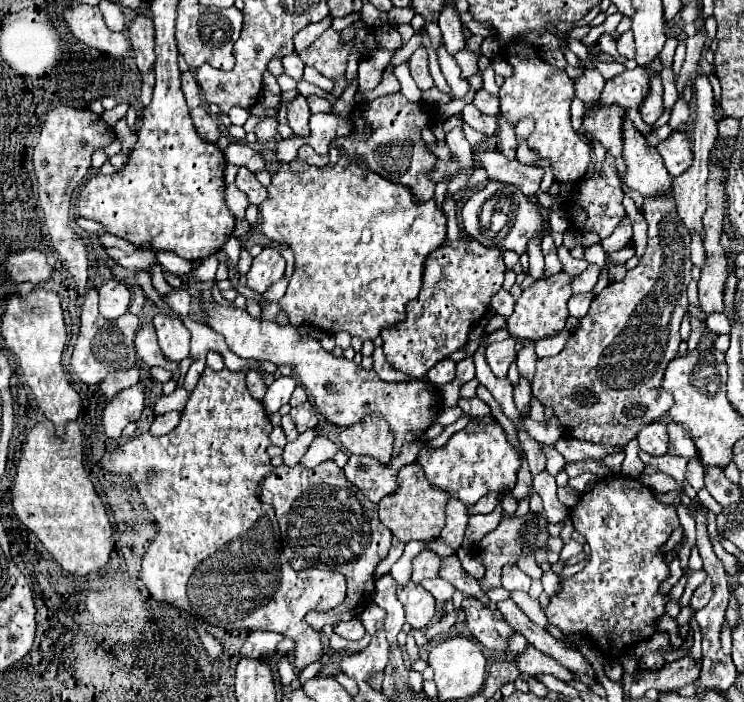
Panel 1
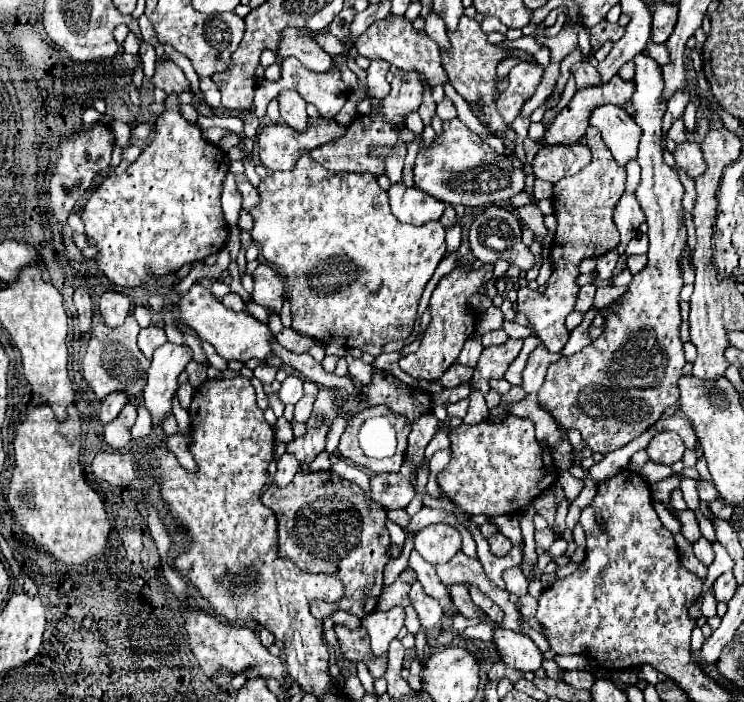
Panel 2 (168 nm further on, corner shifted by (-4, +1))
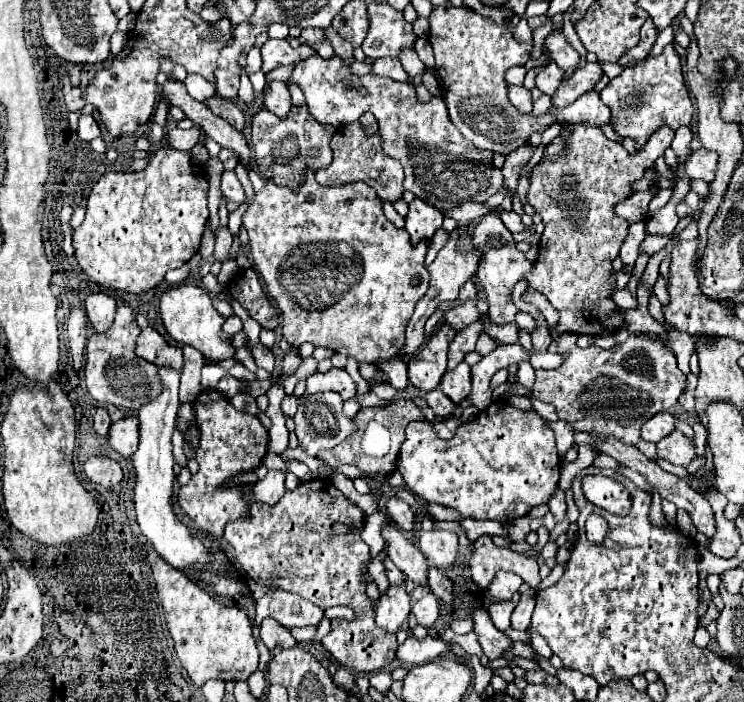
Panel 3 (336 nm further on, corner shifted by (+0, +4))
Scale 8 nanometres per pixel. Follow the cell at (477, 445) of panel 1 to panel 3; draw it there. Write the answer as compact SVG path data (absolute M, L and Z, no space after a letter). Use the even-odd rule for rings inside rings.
M493 402L473 422L461 424L451 440L439 438L429 420L409 422L397 470L413 494L455 508L463 518L513 522L535 504L547 502L559 480L555 434L535 412Z

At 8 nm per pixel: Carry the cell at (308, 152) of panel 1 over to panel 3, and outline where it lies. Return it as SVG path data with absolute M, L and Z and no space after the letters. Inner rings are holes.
M351 122L349 126L337 128L333 140L331 140L331 150L333 150L333 162L329 168L321 168L315 172L315 178L323 186L333 186L333 184L345 184L345 182L357 182L363 180L371 188L377 190L379 198L395 202L403 194L403 170L401 164L395 162L395 158L387 158L381 150L381 134L379 128L369 134L365 132L365 126L361 122Z

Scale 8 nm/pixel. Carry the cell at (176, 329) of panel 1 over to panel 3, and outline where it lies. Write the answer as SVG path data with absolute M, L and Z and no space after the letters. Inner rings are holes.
M157 366L157 378L161 382L161 394L141 406L137 412L139 418L139 448L133 456L133 468L137 472L135 482L135 512L141 532L151 540L157 554L169 562L173 568L189 568L189 566L203 566L209 562L209 550L189 534L187 526L181 526L173 508L171 508L171 494L173 494L173 444L171 434L175 426L175 416L179 408L179 372L173 366Z

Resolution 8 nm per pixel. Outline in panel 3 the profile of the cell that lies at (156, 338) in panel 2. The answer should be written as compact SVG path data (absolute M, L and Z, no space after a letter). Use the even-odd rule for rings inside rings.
M147 326L145 330L141 330L139 338L137 338L137 348L135 354L145 358L147 362L153 364L169 364L177 370L183 368L183 352L181 346L177 344L169 344L155 328Z

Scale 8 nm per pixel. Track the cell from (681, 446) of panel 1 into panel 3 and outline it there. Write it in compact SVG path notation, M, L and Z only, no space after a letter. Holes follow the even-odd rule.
M661 412L645 422L645 426L641 428L641 434L643 434L643 440L647 442L659 442L673 430L675 430L675 416L671 412Z

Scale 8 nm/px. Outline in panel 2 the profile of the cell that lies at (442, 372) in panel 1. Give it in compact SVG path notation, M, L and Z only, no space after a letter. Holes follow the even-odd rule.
M453 363L441 377L441 385L443 387L459 387L463 383L469 383L473 377L473 369L471 367L465 367L461 363Z

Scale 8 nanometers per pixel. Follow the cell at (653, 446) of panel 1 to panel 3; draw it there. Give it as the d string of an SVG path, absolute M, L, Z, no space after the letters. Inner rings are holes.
M675 430L657 442L657 454L671 464L687 466L695 458L695 446L683 432Z

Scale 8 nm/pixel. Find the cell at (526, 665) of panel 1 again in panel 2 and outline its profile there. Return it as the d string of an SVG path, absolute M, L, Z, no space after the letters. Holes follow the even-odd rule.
M493 625L493 643L499 651L501 661L509 667L535 671L543 661L541 651L529 637L515 631L505 631L499 625Z

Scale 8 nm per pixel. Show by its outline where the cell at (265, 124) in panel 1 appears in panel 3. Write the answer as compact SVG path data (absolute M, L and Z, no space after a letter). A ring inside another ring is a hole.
M213 96L209 100L205 100L205 104L221 118L225 118L229 124L233 124L237 130L243 130L245 126L245 116L243 116L243 110L231 102L231 100L223 100L219 96Z

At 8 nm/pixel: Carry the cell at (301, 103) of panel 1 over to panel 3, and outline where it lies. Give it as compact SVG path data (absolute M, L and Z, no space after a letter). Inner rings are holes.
M271 82L269 86L271 86L271 90L269 90L269 94L265 94L265 108L271 110L273 114L277 114L279 118L285 118L293 106L287 84L285 82Z

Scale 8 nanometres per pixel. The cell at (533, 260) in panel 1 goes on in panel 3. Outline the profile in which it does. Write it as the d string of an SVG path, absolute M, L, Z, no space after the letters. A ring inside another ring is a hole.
M501 210L501 212L499 212L499 218L503 220L503 224L505 224L513 234L525 232L525 226L523 226L519 214L515 214L515 212L507 212L507 210Z

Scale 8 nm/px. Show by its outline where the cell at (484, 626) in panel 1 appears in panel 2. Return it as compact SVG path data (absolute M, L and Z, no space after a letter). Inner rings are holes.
M449 585L449 595L451 595L451 601L455 605L455 609L467 617L467 619L479 619L479 621L485 621L485 613L481 613L481 609L477 609L477 605L471 601L469 597L469 591L465 585Z

